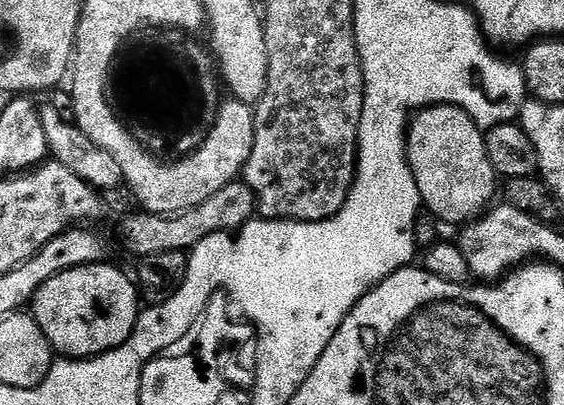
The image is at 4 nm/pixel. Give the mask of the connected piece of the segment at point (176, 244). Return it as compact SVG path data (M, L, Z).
M237 180L214 192L214 196L198 204L198 208L190 208L181 214L135 213L121 224L120 242L130 253L136 254L137 259L142 259L166 252L190 252L198 243L206 240L206 236L240 230L247 222L253 221L257 209L252 189L243 180Z

